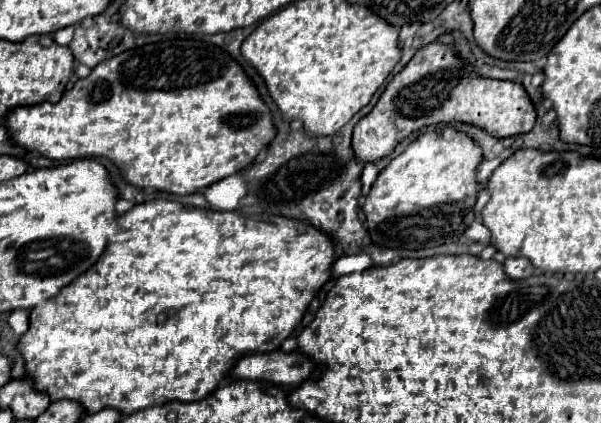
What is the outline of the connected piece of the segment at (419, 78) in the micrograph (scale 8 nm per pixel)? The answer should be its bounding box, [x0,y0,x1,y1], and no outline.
[352,42,536,162]

